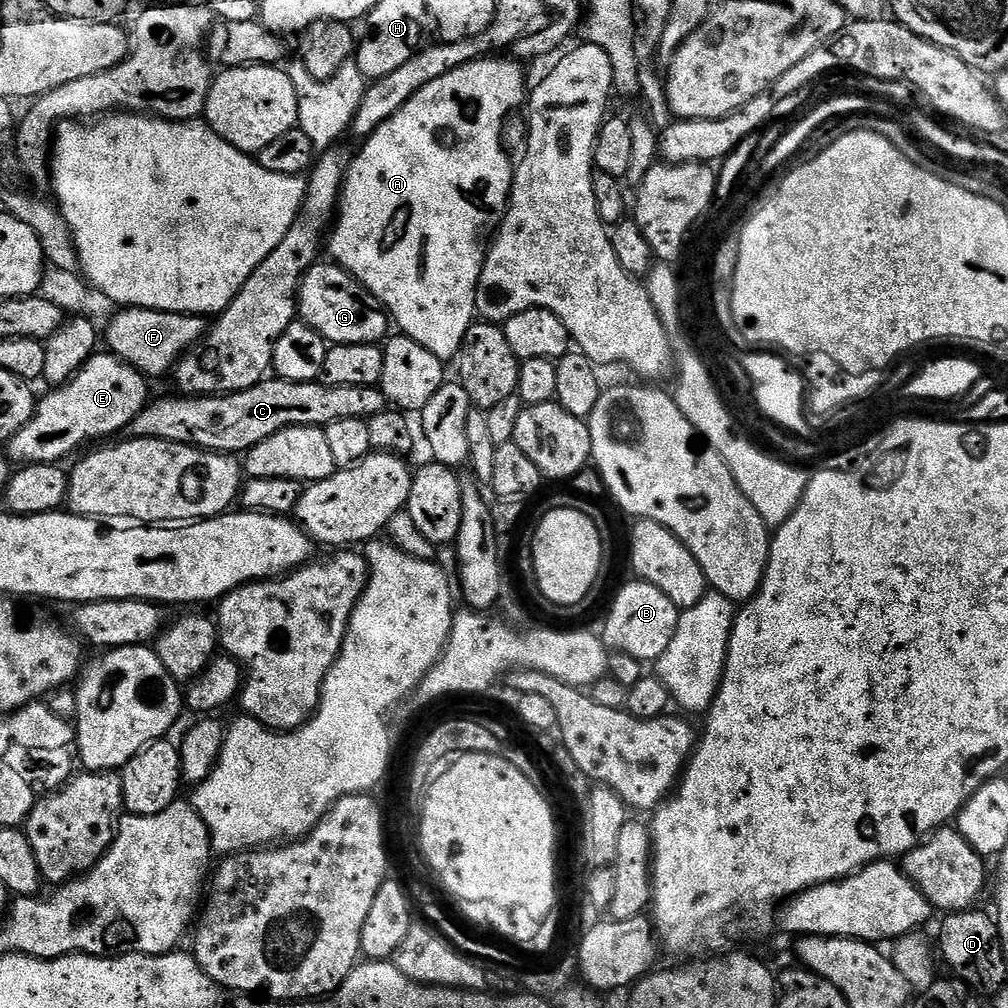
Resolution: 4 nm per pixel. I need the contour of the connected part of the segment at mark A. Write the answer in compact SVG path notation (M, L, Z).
M481 58L478 60L472 60L469 64L463 64L458 66L454 70L450 70L450 74L442 74L442 78L434 78L434 82L430 82L426 86L422 86L422 90L418 90L418 94L414 94L414 98L410 98L410 102L406 102L406 106L402 106L402 110L398 110L398 114L394 114L394 118L390 118L386 122L382 122L382 126L378 126L378 130L374 130L372 136L367 137L363 141L364 149L360 153L351 157L348 165L348 177L344 180L344 191L340 198L340 206L336 214L335 221L330 229L330 235L326 240L327 251L332 251L331 259L340 267L346 269L353 276L356 281L361 284L365 290L372 297L375 298L376 303L381 305L389 317L394 321L403 335L409 336L414 342L418 342L422 346L426 346L426 350L430 350L430 354L434 354L439 360L445 362L455 361L460 355L460 347L462 342L466 338L466 330L477 319L478 313L476 311L476 291L478 290L478 282L480 281L480 275L484 269L484 258L488 254L490 247L490 241L495 237L500 221L504 219L505 212L508 211L508 200L512 197L512 178L514 175L514 160L504 153L504 144L500 141L500 135L504 132L504 123L508 120L508 115L515 110L516 107L523 105L526 100L526 88L524 92L524 72L519 63L515 59L509 58L509 60L500 60L504 58Z

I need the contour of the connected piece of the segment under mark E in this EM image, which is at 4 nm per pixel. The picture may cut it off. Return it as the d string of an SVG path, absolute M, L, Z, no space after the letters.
M93 354L68 383L53 387L49 391L52 393L37 403L30 422L7 441L6 452L13 461L20 460L21 465L64 462L87 440L123 433L129 422L149 403L149 381L143 372L125 364L117 356L100 355Z

